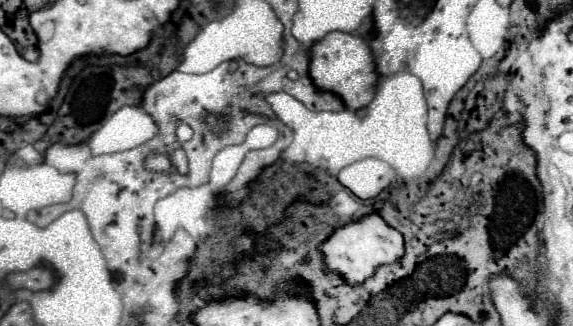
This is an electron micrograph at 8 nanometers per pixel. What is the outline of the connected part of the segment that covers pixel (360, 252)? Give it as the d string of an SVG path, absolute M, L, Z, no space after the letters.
M371 212L363 216L363 220L347 222L345 226L335 228L333 234L323 244L319 244L319 252L323 252L327 268L331 268L331 272L339 272L347 284L363 284L363 280L371 278L375 268L381 264L393 264L395 260L403 258L405 242L399 230L391 228L377 212Z

